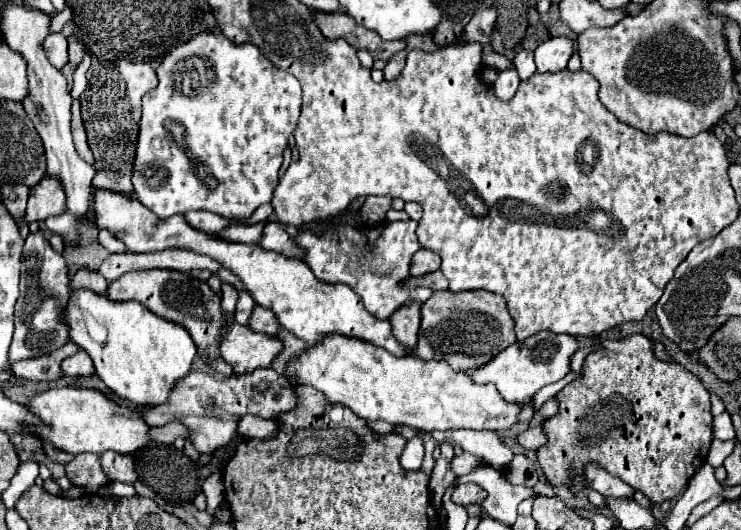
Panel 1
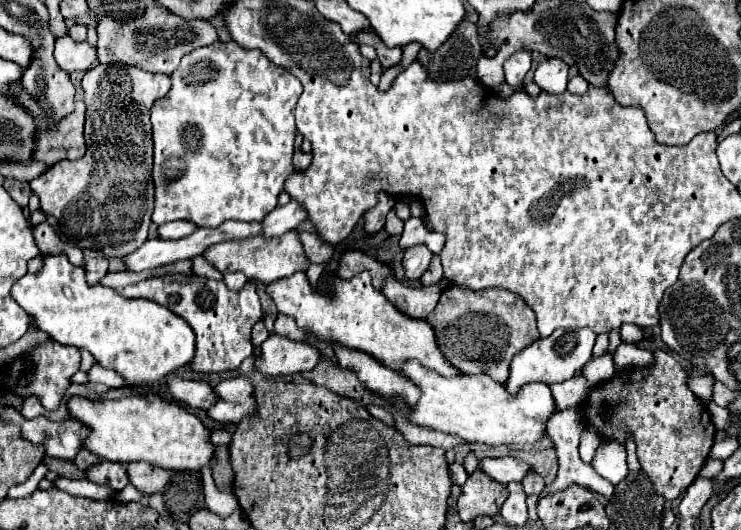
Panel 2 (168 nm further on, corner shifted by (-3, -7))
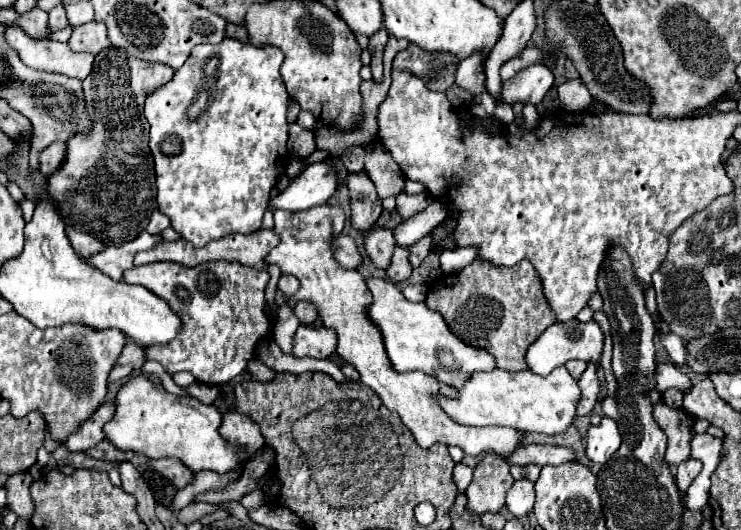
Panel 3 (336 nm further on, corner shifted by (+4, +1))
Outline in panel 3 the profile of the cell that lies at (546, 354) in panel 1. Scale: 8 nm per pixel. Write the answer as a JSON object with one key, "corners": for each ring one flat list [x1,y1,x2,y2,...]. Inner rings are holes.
{"corners":[[579,320,555,322,537,338,537,342,533,342,529,346,525,360,527,360,527,366,531,372,535,372,539,376,547,376,553,368,563,366,565,362,575,360,575,358,583,360,583,362,599,362,601,354,603,354,603,344,605,344,605,334,595,320,589,320,589,322,579,322]]}

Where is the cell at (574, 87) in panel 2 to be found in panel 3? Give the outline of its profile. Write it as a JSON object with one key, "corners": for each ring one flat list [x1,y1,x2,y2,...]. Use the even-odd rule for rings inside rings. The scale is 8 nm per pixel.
{"corners":[[567,80,565,84,561,84,557,88,557,94,559,94,559,102,561,102,561,108,565,112,585,112,591,104,591,94,589,90,583,86,581,80]]}

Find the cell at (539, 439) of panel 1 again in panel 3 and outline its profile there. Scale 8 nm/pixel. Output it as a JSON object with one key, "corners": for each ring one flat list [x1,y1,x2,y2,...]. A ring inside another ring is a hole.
{"corners":[[589,362,587,370,581,374,581,402,579,402,579,416,585,416,587,412,593,410,593,406,599,400,599,392,601,392,601,378,599,378,599,368]]}

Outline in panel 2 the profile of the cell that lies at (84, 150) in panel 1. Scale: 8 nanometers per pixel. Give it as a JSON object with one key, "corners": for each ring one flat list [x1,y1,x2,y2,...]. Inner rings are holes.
{"corners":[[76,102,76,110,62,120,58,130,54,132,36,132,36,150,34,158,52,166,64,158,76,160,86,152,84,144,84,102]]}

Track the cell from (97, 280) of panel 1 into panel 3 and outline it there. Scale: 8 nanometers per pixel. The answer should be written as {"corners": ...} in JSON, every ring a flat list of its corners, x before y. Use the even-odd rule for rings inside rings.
{"corners":[[75,228,67,230,67,238,69,238,73,250,83,258,89,258,91,254,97,254,97,252,101,252,105,248,101,240,95,240,93,236,87,236,87,234,83,234,83,232,75,230]]}

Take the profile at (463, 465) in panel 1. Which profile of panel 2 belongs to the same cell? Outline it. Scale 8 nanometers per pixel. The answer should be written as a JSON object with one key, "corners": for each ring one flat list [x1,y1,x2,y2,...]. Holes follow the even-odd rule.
{"corners":[[484,458,478,464,480,470,486,472,486,476,490,476,492,480,500,482,500,484,508,484,508,482,520,482,526,472,530,470,530,466,526,462,520,462,516,458]]}

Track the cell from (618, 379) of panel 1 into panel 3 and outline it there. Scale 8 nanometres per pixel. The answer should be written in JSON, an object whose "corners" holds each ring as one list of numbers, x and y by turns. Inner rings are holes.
{"corners":[[663,400,655,404,653,418,659,424,659,428,669,438,669,446,665,452,667,464,679,466,685,462,691,454,691,418,685,410,677,410,673,406,667,406]]}

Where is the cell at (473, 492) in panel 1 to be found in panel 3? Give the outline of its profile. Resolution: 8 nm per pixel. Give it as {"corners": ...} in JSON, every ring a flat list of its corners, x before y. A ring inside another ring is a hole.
{"corners":[[485,454,485,458,473,470,473,480,467,488,467,508,475,514,499,512,505,506,507,490,513,484,509,464,499,454]]}

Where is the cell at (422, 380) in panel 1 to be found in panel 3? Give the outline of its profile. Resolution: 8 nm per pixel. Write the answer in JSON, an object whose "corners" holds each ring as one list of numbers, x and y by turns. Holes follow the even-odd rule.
{"corners":[[559,366,549,376,539,376,529,370,507,372,499,368,491,372,477,372,463,388,459,388,459,398,441,400,441,404,445,412,461,424,511,426,525,432,561,434,577,418,579,400,579,380,571,376,565,366]]}

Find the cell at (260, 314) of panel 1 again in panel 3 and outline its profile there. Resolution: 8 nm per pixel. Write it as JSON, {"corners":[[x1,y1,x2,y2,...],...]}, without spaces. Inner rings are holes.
{"corners":[[299,302,295,308,295,316,301,324,313,324,319,318,319,312,315,312,315,304,311,302]]}

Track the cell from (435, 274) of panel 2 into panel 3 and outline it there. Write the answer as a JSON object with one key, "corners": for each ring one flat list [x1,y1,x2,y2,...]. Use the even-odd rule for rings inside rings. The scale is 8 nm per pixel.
{"corners":[[425,236,423,240,411,244,409,248,409,260,411,260,411,266,419,266,423,262,423,258,429,254,431,250,431,236]]}

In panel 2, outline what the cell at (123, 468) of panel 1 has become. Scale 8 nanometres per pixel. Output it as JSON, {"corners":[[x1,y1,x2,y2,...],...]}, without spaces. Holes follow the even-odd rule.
{"corners":[[130,462,126,470,128,470,130,484,138,488,142,494,160,492,170,480,170,474,166,474,164,468,148,464,148,462]]}

